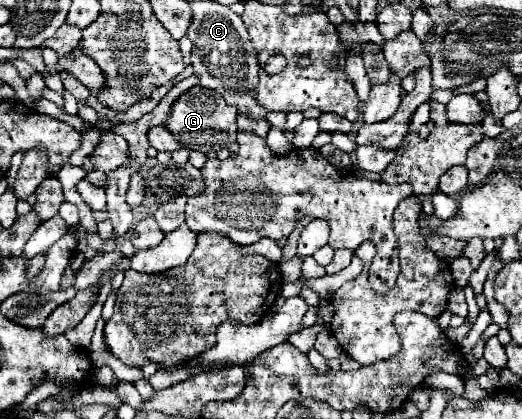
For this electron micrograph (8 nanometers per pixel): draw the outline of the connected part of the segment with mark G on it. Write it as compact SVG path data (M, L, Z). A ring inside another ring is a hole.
M194 86L186 90L170 108L166 126L176 140L180 140L182 148L200 150L200 152L218 152L222 148L228 148L236 142L236 108L228 106L224 98L218 92L212 92L202 86Z

